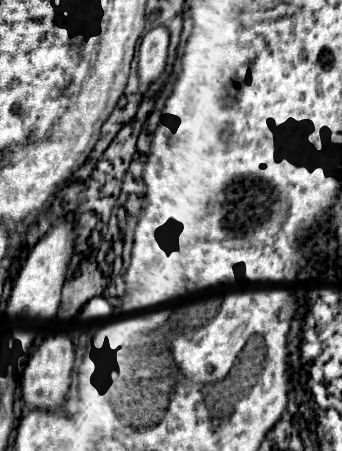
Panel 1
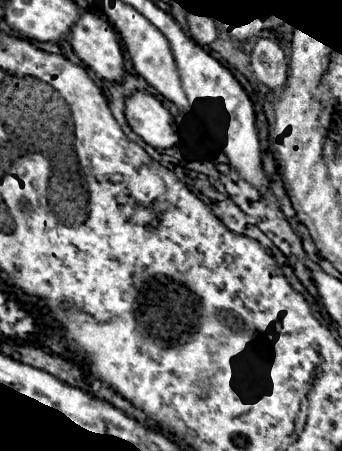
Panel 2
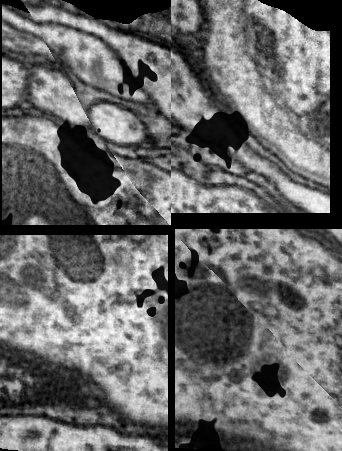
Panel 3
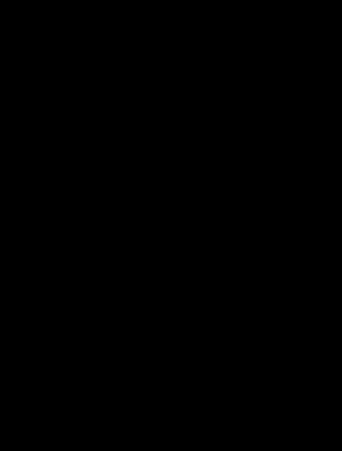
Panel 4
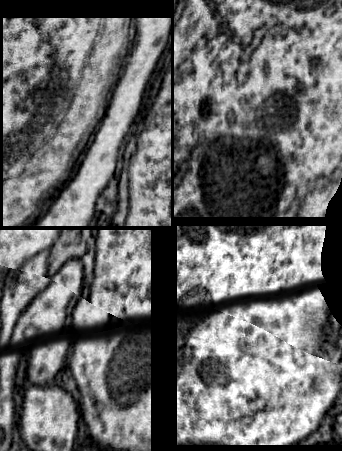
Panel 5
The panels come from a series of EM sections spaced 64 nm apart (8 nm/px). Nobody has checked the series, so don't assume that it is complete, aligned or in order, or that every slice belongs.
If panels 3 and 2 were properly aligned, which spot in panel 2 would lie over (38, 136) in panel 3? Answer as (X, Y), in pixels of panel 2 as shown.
(71, 84)

